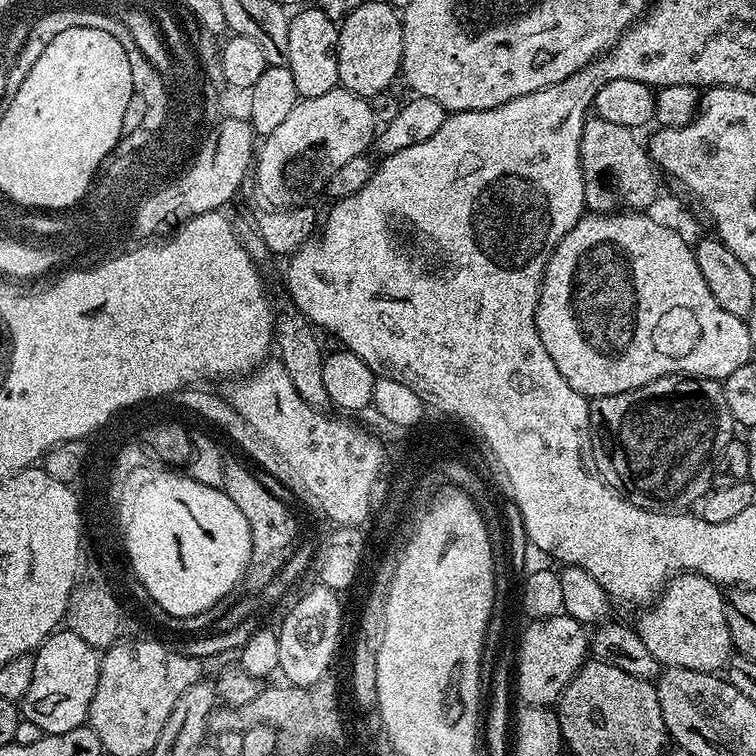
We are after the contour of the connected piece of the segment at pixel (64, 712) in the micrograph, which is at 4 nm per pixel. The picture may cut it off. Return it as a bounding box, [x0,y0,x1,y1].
[18,630,101,736]

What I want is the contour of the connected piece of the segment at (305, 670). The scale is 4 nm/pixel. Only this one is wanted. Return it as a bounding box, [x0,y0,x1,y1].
[278,582,344,683]

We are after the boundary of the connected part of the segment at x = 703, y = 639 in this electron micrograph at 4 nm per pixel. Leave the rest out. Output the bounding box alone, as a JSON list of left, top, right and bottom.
[634,572,734,674]

